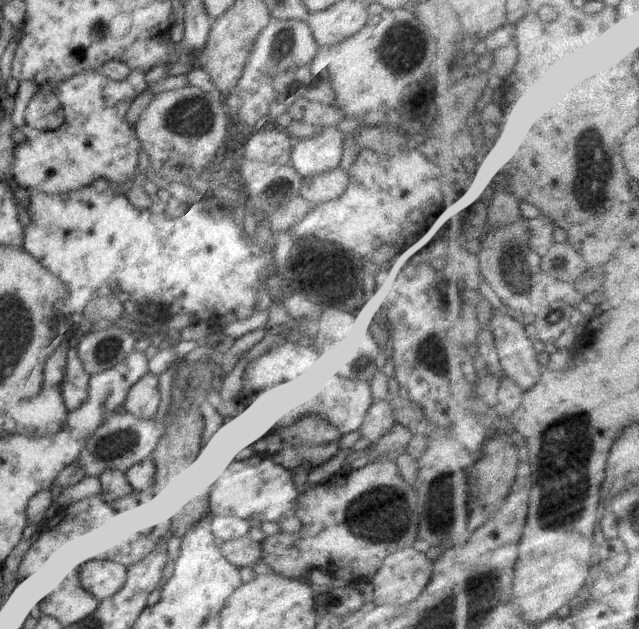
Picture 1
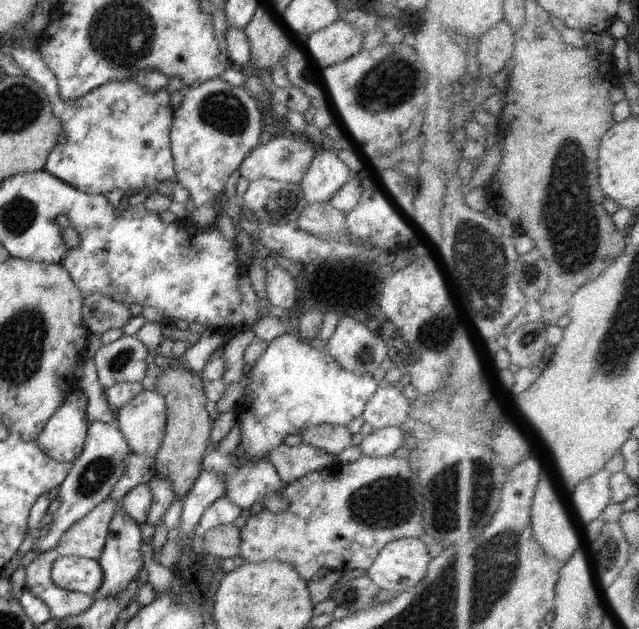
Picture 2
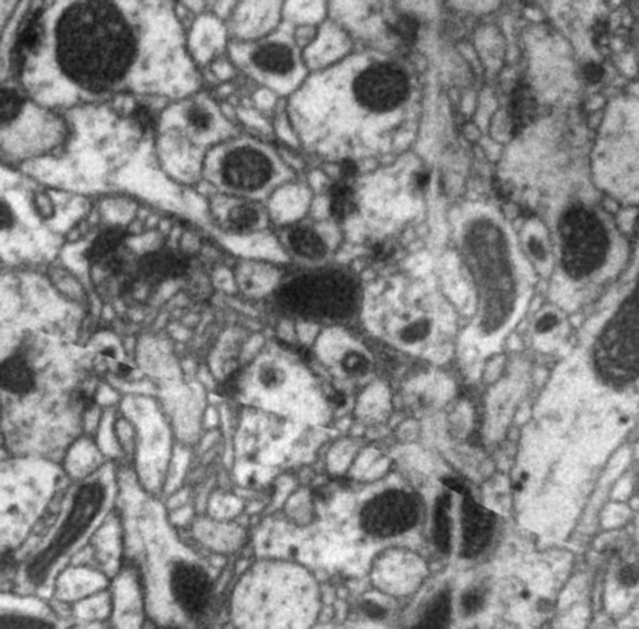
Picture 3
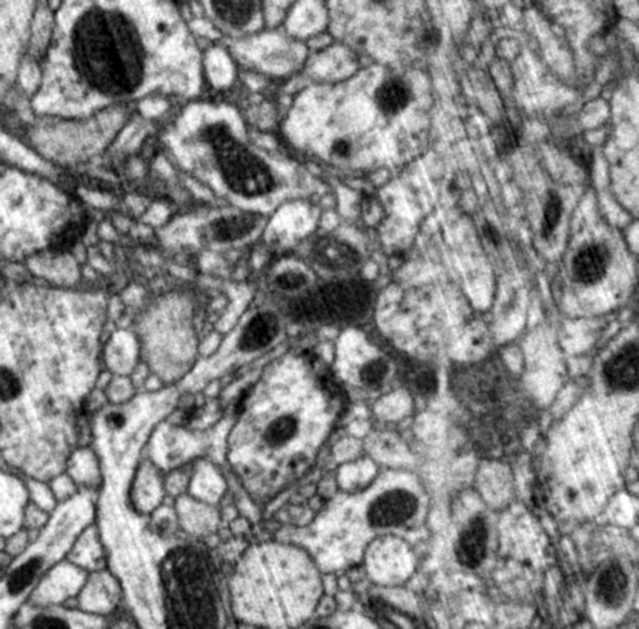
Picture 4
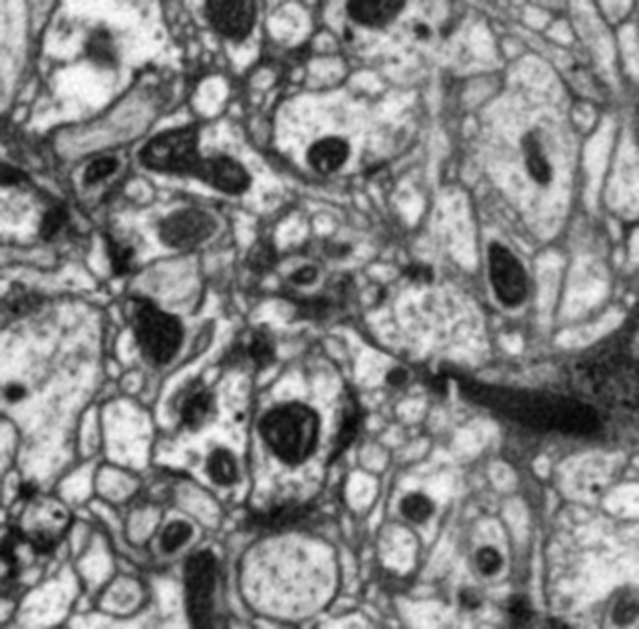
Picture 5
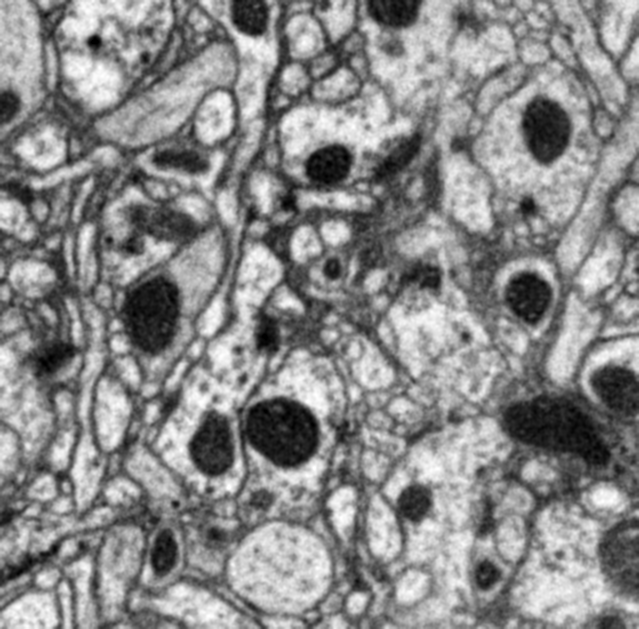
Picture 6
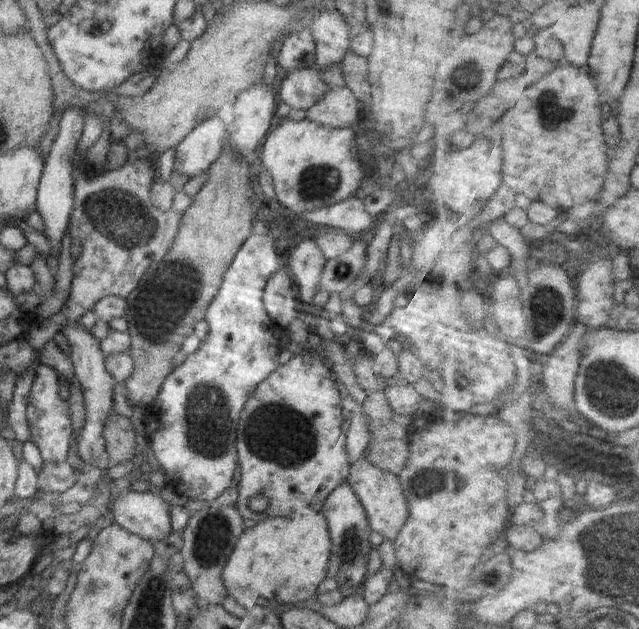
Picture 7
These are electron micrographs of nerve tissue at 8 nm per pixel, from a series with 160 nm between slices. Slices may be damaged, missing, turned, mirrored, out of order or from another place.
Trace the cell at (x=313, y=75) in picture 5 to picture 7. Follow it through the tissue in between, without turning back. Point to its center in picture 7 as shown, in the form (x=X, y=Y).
(x=337, y=107)

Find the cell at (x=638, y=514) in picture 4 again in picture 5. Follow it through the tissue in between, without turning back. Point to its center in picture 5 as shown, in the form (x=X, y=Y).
(x=627, y=501)

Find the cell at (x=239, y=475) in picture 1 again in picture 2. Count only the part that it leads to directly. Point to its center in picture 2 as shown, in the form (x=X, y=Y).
(x=248, y=482)

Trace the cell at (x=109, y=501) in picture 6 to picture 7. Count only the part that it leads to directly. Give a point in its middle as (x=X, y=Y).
(x=142, y=513)

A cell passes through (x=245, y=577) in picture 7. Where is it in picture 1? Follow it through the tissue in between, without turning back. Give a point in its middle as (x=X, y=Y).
(x=272, y=616)

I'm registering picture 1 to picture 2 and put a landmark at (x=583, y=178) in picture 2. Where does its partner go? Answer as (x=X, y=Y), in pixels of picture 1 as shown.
(x=607, y=170)

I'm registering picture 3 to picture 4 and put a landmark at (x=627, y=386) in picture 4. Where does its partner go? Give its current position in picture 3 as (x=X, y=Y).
(x=616, y=383)

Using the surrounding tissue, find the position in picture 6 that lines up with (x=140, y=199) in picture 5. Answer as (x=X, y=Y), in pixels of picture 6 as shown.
(x=149, y=201)

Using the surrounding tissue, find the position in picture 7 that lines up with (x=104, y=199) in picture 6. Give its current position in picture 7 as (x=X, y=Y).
(x=100, y=207)

